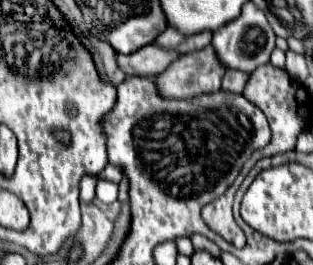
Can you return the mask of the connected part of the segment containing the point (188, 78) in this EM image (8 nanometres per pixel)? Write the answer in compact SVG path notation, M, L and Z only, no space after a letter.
M212 45L196 51L196 53L188 53L188 55L180 55L164 73L160 73L154 81L160 89L160 93L164 97L176 97L176 99L190 99L202 93L202 71L204 71L204 93L216 93L220 91L220 81L226 73L224 65L220 65L220 59L216 57L216 51L212 49Z

